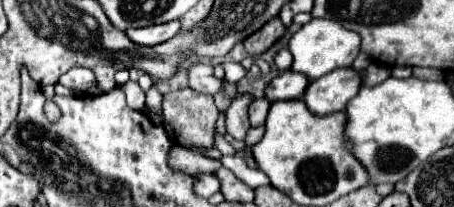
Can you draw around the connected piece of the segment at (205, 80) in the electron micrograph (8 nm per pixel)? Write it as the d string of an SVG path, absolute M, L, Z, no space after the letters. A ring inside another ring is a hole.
M193 63L187 73L187 79L189 79L191 89L201 91L201 93L209 93L209 95L215 95L223 83L221 79L213 77L213 67L205 65L205 63Z

